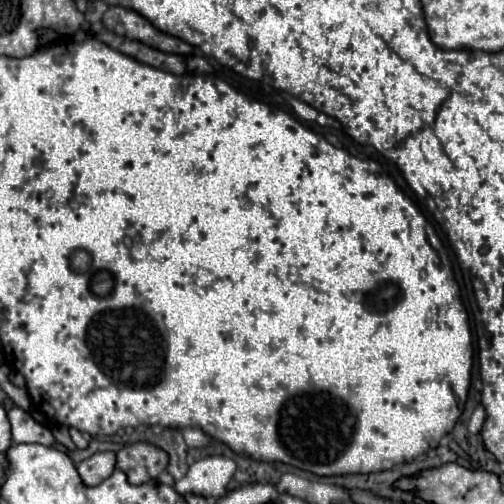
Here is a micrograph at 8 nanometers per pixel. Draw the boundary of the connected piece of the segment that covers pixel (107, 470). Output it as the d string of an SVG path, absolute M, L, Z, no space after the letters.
M96 452L92 458L80 462L78 472L88 486L98 486L116 470L116 454L114 452Z

